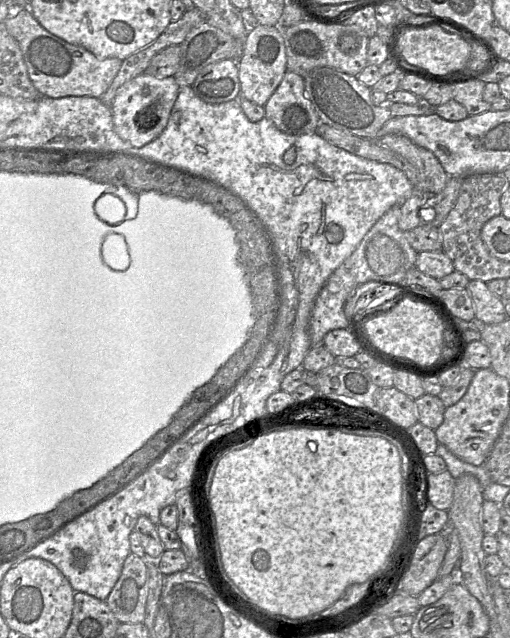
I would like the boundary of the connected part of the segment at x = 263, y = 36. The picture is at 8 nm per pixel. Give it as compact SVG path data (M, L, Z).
M251 24L242 57L237 62L240 95L257 105L265 106L287 71L283 30L279 26Z

